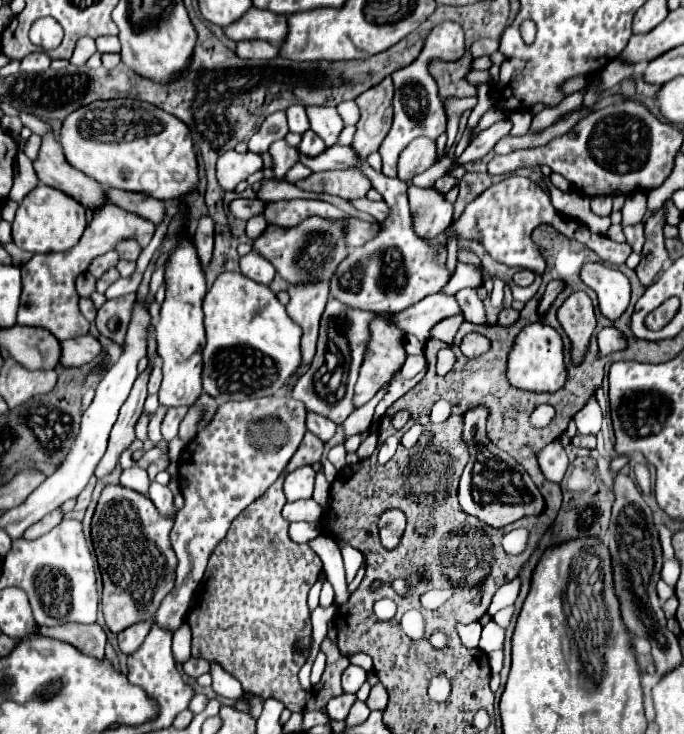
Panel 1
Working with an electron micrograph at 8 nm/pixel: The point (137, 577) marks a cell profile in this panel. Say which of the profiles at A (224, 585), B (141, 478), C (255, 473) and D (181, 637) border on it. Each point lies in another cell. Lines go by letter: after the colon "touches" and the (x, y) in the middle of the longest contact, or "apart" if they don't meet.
A: apart
B: touches (133, 489)
C: touches (175, 568)
D: apart

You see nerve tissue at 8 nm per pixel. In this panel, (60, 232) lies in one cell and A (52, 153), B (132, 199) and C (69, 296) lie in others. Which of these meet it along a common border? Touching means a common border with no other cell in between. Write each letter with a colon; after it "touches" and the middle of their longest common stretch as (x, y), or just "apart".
A: touches (65, 193)
B: apart
C: touches (63, 251)

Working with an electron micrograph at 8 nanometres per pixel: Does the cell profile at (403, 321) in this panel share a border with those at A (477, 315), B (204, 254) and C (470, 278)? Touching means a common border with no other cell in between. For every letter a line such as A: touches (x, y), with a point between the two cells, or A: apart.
A: touches (458, 304)
B: apart
C: touches (446, 294)

